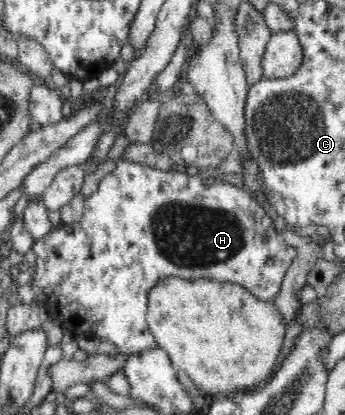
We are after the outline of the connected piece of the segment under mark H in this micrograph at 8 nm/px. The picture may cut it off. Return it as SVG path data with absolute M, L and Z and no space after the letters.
M120 160L118 166L116 166L116 170L110 176L105 176L100 181L100 186L98 186L96 192L92 193L92 196L85 198L84 216L79 218L82 226L74 226L72 224L72 230L74 230L72 234L66 234L66 232L58 234L60 227L54 227L54 240L56 242L52 240L52 234L44 236L42 239L34 240L35 243L33 244L32 251L36 255L36 264L34 266L34 274L31 278L34 281L34 286L30 286L30 284L19 286L18 297L24 300L24 304L28 304L28 302L33 303L32 300L40 300L40 303L44 302L46 304L45 307L48 309L48 314L58 316L60 324L64 328L70 328L76 335L98 336L98 339L116 345L119 352L126 355L142 353L145 350L158 347L157 340L148 329L148 323L146 323L147 300L149 290L160 279L166 278L166 276L174 275L185 279L206 278L214 279L215 281L236 283L246 287L256 298L274 301L280 292L286 271L290 268L292 262L294 262L298 251L283 242L278 230L274 227L272 218L262 209L258 200L251 196L251 193L224 180L214 181L216 181L216 184L212 184L210 188L204 188L204 180L200 176L188 176L188 173L179 167L165 171L128 160Z

